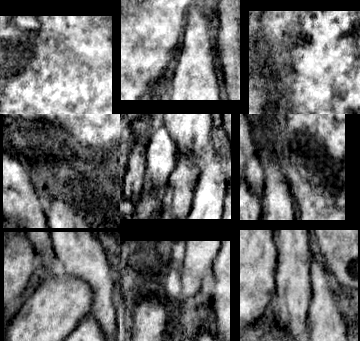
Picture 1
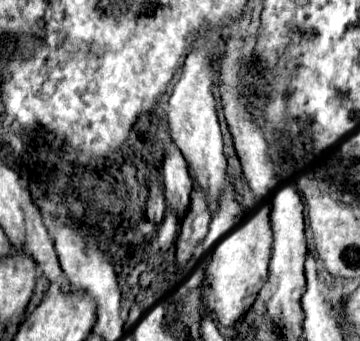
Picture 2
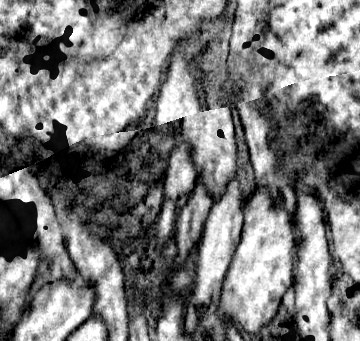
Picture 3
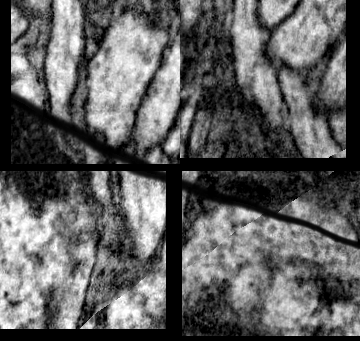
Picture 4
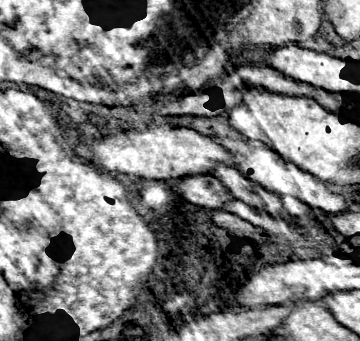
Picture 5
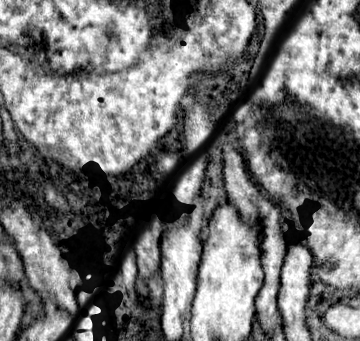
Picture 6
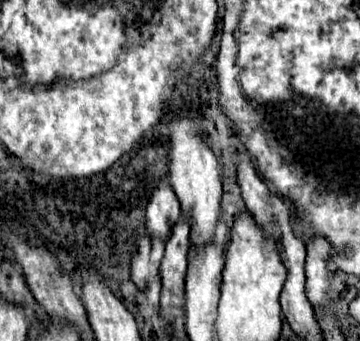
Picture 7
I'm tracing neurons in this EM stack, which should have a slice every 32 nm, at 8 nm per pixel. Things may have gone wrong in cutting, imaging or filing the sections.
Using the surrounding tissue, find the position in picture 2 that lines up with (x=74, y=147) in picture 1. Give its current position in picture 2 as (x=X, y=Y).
(x=74, y=151)

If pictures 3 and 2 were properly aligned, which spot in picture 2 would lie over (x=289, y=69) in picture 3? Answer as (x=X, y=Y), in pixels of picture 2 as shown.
(x=314, y=71)

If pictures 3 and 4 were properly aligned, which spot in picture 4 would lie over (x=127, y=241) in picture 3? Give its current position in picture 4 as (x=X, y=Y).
(x=224, y=105)

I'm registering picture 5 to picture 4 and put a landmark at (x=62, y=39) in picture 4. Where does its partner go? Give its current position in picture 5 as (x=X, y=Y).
(x=331, y=70)

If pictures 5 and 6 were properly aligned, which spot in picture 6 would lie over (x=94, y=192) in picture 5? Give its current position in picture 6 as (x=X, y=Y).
(x=157, y=100)

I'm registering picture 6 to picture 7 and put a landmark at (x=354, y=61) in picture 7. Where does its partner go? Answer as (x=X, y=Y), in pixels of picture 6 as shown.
(x=352, y=71)

